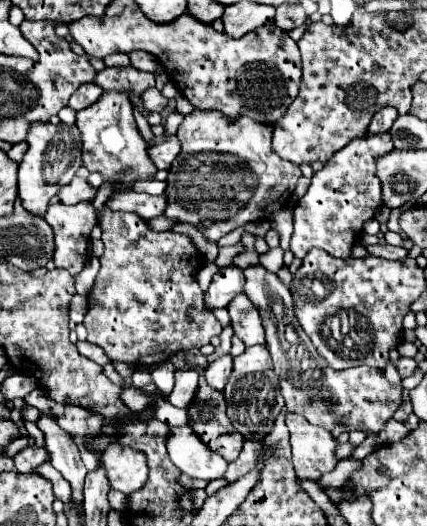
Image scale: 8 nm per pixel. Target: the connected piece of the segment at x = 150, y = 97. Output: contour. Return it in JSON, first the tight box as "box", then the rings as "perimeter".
{"box":[141,87,167,113],"perimeter":[[[151,87],[151,89],[147,89],[143,95],[141,95],[141,99],[143,99],[143,107],[147,109],[147,111],[157,111],[157,113],[161,113],[165,107],[167,107],[167,99],[161,95],[161,91],[157,89],[157,87]]]}

